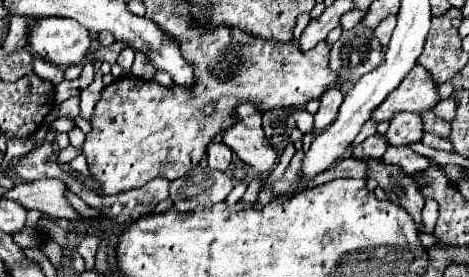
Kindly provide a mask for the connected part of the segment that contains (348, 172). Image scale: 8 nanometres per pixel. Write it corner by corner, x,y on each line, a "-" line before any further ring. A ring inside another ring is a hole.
344,158
340,160
338,164
334,164
330,170
324,170
320,172
318,176
314,176
306,188
310,186
318,186
318,184
324,184
324,182
330,182
334,178
366,178
366,168
364,168
364,162
356,160
356,158

